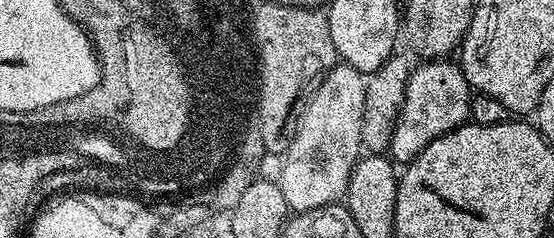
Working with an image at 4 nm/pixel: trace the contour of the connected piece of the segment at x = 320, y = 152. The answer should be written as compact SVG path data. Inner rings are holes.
M345 62L337 63L307 103L296 127L295 136L283 155L282 178L279 182L282 196L293 213L304 213L314 208L341 201L348 190L348 180L362 154L361 126L365 107L365 75Z

